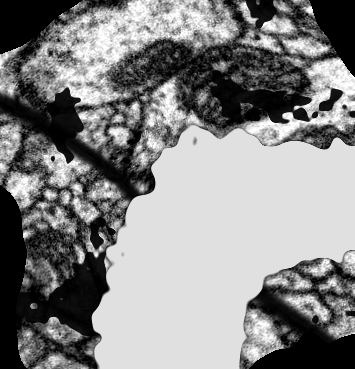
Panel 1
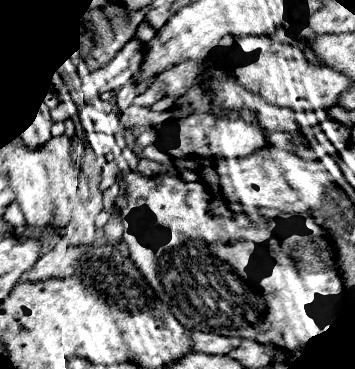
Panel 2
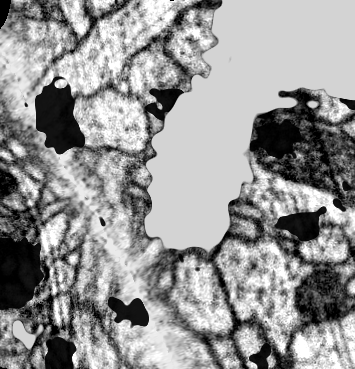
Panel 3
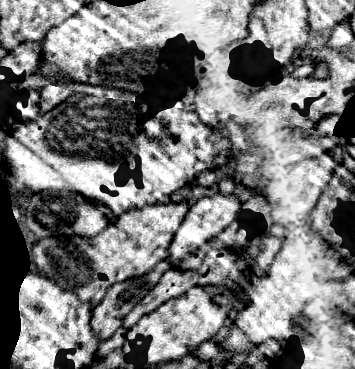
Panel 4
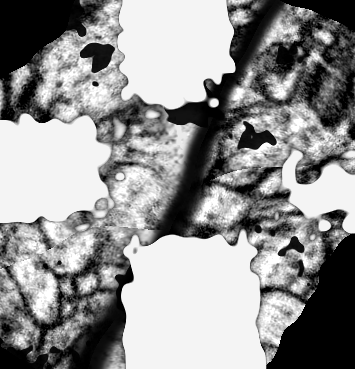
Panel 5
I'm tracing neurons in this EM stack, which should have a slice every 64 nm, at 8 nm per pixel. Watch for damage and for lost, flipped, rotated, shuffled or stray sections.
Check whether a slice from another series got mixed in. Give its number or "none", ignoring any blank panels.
none

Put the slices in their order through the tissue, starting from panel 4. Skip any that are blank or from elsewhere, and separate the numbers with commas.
4, 2, 1, 5, 3

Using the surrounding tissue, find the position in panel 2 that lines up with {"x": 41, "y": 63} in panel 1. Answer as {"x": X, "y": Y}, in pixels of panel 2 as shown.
{"x": 21, "y": 329}

